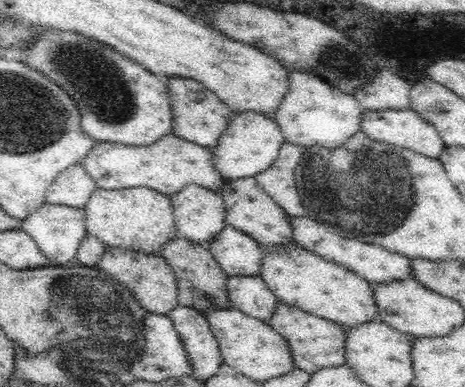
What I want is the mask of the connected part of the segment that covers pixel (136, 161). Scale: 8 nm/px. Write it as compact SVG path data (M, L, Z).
M173 133L149 146L98 142L89 150L85 160L81 161L85 172L94 180L96 188L103 190L145 187L171 197L189 184L196 184L215 194L221 194L224 184L228 181L217 172L213 163L213 150L183 140Z

